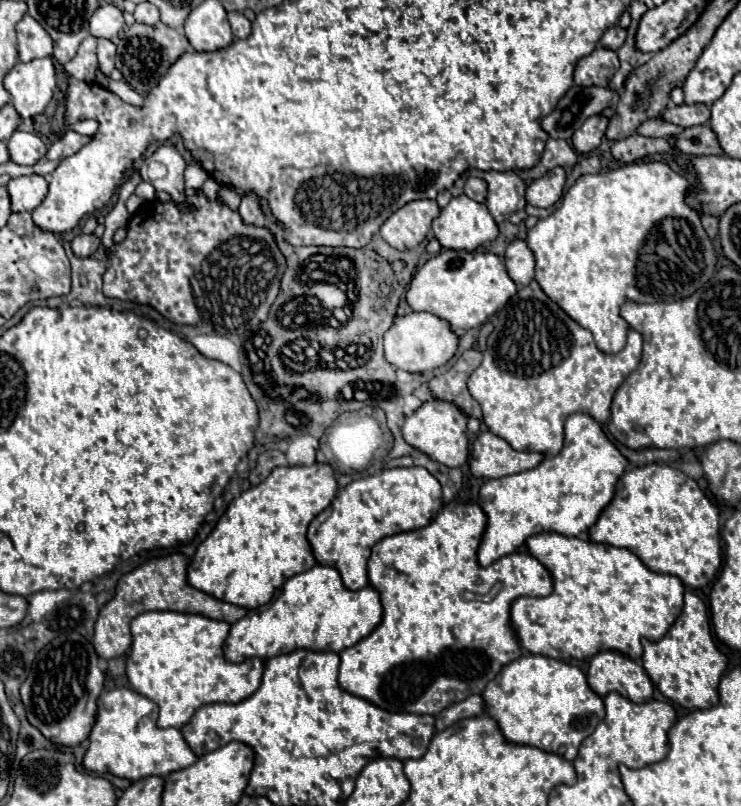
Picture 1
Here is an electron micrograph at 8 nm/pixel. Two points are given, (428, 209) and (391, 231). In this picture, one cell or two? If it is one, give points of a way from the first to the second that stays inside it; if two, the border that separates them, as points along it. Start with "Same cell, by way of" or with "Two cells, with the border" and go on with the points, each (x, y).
Same cell, by way of (408, 210), (394, 235)

